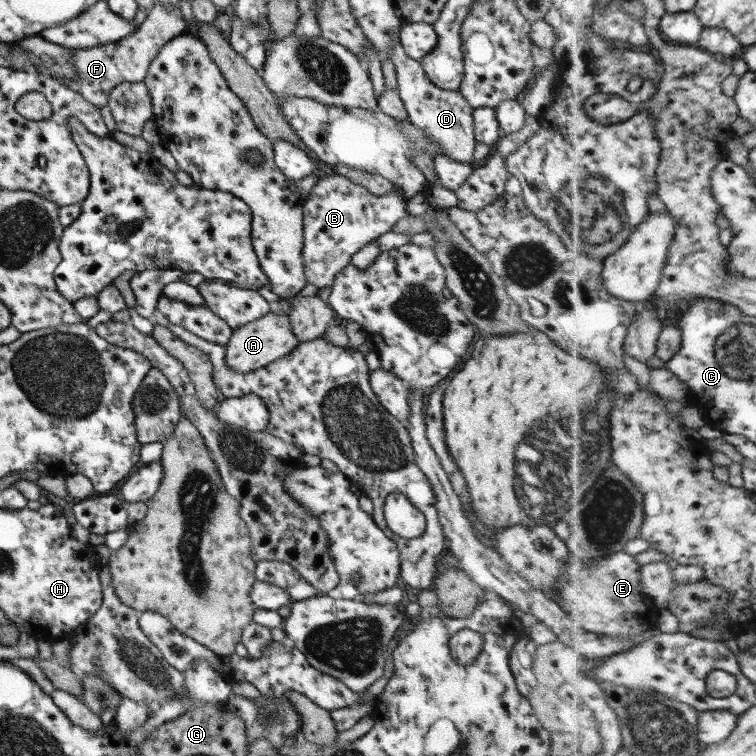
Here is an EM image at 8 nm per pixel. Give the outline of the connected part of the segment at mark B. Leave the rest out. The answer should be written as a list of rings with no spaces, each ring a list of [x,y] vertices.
[[[329,171],[317,175],[316,183],[310,188],[308,196],[302,201],[302,259],[303,259],[303,274],[306,276],[308,284],[298,294],[280,298],[279,301],[271,302],[270,311],[287,311],[290,307],[290,300],[293,297],[300,297],[307,293],[324,294],[327,288],[333,284],[334,274],[338,273],[344,266],[350,264],[350,258],[362,246],[368,242],[376,240],[382,234],[389,232],[399,219],[405,217],[406,213],[406,198],[403,189],[397,185],[392,185],[392,189],[384,195],[370,197],[366,190],[358,184],[353,184],[348,178],[339,176],[333,171]]]

